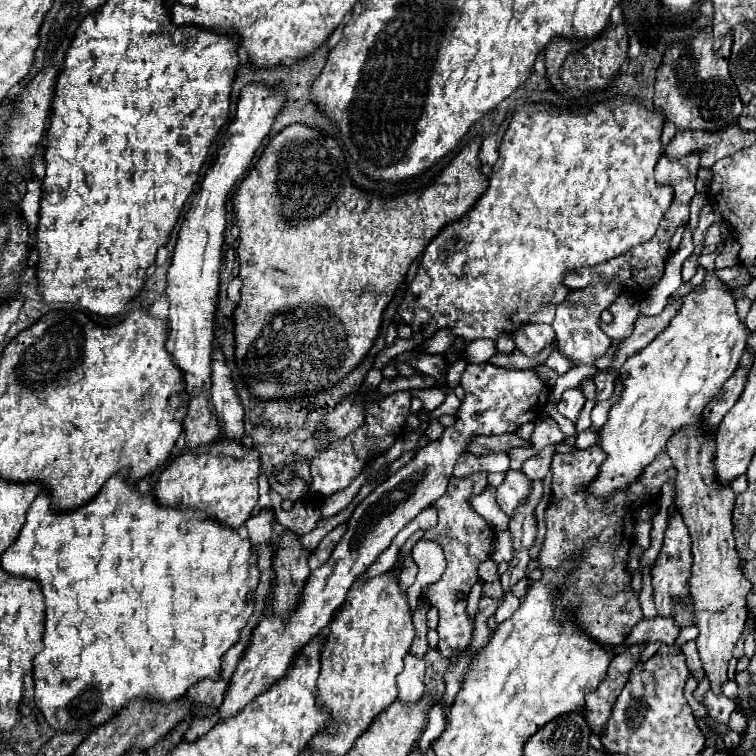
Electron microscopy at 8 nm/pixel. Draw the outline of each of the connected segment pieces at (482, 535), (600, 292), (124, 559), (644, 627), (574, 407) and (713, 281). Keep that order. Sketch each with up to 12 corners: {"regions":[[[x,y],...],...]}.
{"regions":[[[487,474],[451,478],[435,508],[447,566],[423,596],[439,610],[437,650],[471,642],[467,594],[493,532],[469,506]],[[619,280],[571,290],[551,324],[571,366],[593,364],[611,338],[597,326]],[[125,470],[41,488],[1,554],[45,596],[55,730],[171,702],[239,640],[257,552]],[[665,616],[643,618],[627,644],[647,648],[641,660],[655,656],[663,644],[673,644],[679,628]],[[579,388],[565,390],[557,408],[565,418],[577,422],[585,396]],[[709,272],[621,366],[589,492],[639,480],[735,372],[749,330]]]}

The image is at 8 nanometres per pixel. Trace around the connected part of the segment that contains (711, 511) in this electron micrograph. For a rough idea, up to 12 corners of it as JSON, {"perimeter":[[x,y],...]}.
{"perimeter":[[701,422],[673,434],[697,650],[721,694],[745,628],[731,486]]}

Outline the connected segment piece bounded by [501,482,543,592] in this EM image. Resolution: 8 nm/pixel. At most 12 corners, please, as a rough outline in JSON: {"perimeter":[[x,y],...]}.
{"perimeter":[[533,482],[529,500],[513,512],[509,532],[515,558],[501,576],[505,592],[527,576],[529,548],[537,536],[535,508],[543,482]]}

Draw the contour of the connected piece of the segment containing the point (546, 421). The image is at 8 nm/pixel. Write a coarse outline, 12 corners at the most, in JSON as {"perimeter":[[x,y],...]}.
{"perimeter":[[537,418],[531,444],[539,452],[563,442],[553,418]]}

